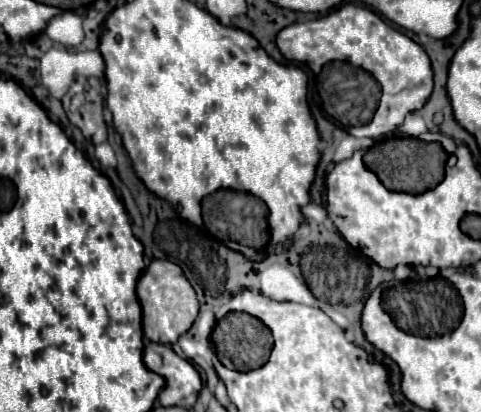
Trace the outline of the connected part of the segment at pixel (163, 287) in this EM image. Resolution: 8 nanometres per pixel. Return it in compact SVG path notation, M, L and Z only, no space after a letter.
M160 259L152 261L142 273L136 293L142 305L144 335L154 343L166 343L166 345L176 343L178 337L192 327L198 315L196 293L188 283L188 279L182 275L182 269L172 261L160 261Z

